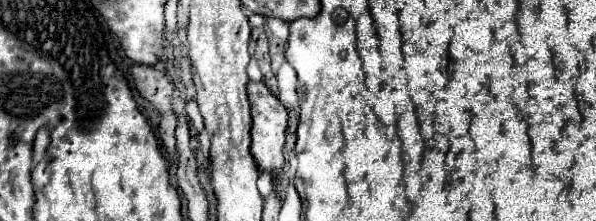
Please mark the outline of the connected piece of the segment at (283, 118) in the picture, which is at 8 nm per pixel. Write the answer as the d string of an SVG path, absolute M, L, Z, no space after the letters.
M249 82L247 86L249 92L249 102L251 102L251 116L253 116L253 128L251 128L251 154L255 158L255 164L259 166L259 170L271 172L271 176L275 180L279 180L279 174L285 166L285 158L283 158L283 144L285 144L285 130L287 130L287 120L289 114L285 110L285 106L269 92L269 88L259 82Z

